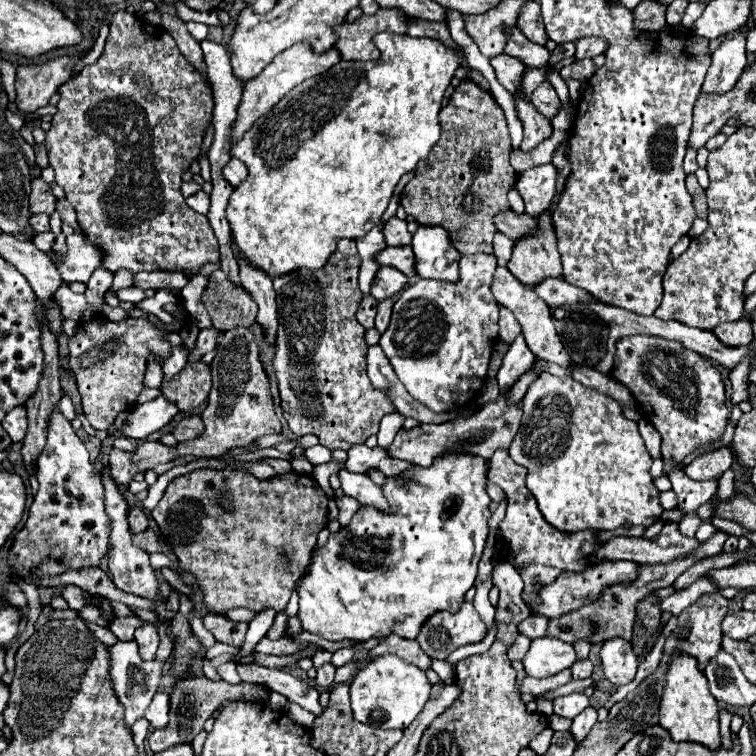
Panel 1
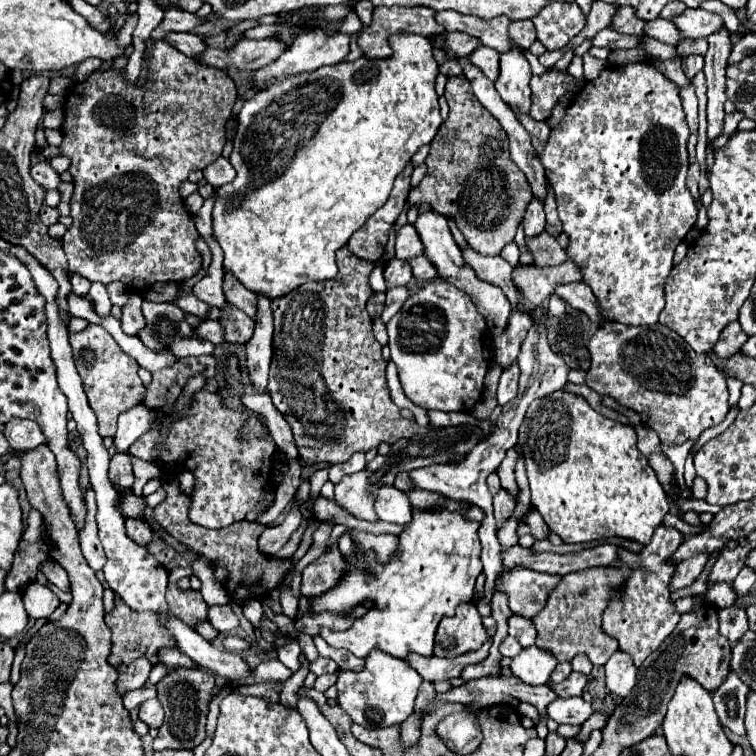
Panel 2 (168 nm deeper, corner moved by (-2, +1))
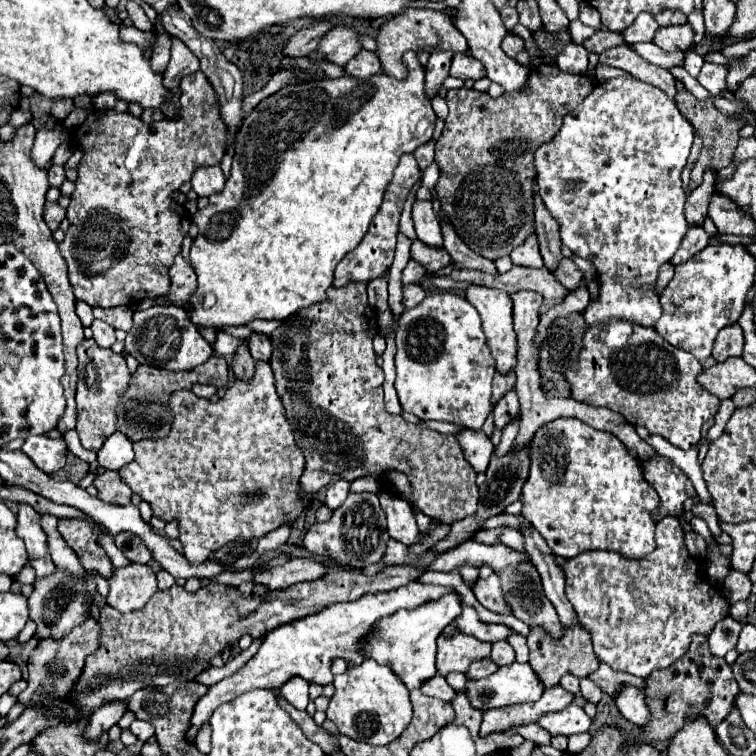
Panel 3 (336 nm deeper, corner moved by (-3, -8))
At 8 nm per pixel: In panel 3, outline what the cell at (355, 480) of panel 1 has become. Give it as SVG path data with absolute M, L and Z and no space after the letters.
M380 492L380 504L388 518L390 536L408 546L416 544L420 540L420 534L418 534L416 518L414 518L410 504L390 492Z

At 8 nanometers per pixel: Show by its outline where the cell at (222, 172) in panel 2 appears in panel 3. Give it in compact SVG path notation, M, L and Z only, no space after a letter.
M200 166L192 174L190 184L198 196L212 196L224 188L226 178L224 178L220 166Z

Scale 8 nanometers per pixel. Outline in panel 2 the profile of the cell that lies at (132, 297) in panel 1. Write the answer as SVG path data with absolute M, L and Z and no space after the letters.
M143 299L145 329L139 331L141 341L149 349L171 349L177 359L189 355L211 355L215 345L203 339L183 339L177 335L177 305L175 303L153 303Z

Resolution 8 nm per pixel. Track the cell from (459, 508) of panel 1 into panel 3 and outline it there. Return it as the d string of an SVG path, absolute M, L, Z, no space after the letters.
M456 592L442 596L438 602L426 602L416 610L400 610L384 620L376 622L364 642L364 658L374 658L380 664L392 666L400 682L408 690L420 688L424 680L436 676L436 638L444 626L448 626L462 612L460 596Z

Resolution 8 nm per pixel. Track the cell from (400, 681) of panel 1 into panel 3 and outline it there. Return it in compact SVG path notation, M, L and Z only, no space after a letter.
M366 658L360 666L348 668L344 676L346 684L336 688L334 696L330 698L326 718L336 724L340 734L358 742L384 746L396 740L412 718L412 704L406 686L396 678L390 666L382 666L372 658Z

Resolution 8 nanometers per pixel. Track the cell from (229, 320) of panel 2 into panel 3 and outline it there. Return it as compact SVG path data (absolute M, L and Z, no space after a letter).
M240 346L238 352L234 354L232 364L230 364L236 380L242 380L242 382L252 380L252 376L254 376L254 366L256 366L256 364L254 364L250 352L248 352L248 346Z

